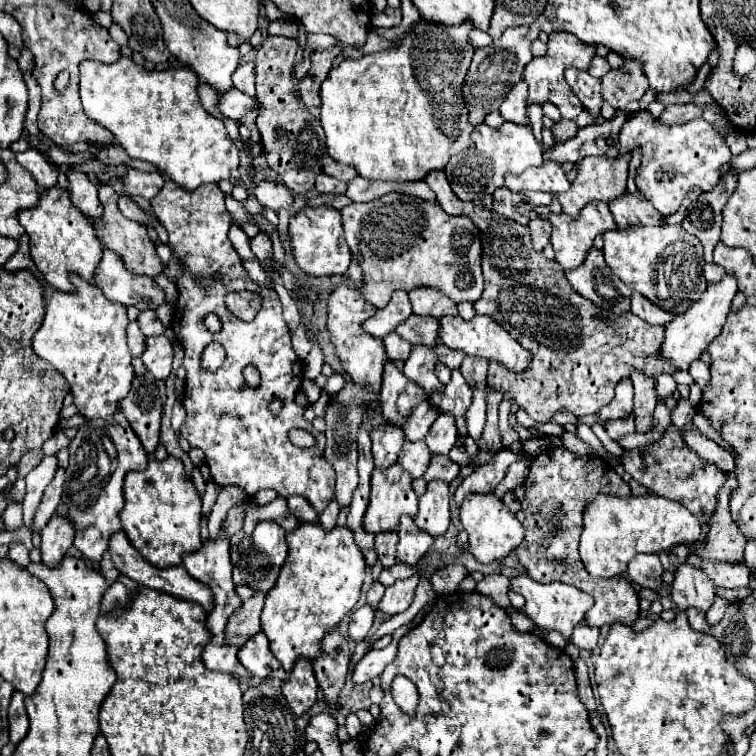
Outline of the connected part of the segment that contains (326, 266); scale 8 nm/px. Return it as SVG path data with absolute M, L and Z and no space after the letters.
M303 206L297 214L291 216L289 222L289 236L291 236L291 246L293 246L293 256L297 266L313 276L333 276L333 274L345 274L351 252L343 236L343 226L341 226L341 214L339 210L331 206Z

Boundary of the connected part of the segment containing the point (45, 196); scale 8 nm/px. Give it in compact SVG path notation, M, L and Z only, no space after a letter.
M59 186L41 192L37 206L29 210L19 210L19 222L29 234L29 252L35 268L49 286L71 292L73 284L69 284L69 272L75 272L85 280L93 278L93 272L101 260L101 242L97 240L89 220L79 210L73 210L69 192Z

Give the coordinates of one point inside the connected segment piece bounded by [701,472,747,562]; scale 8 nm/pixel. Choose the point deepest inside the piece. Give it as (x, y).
(724, 543)

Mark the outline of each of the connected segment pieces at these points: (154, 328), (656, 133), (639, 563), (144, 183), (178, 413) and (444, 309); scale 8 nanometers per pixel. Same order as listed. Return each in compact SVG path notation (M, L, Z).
M143 310L137 318L137 324L145 336L157 336L157 334L165 332L163 322L157 318L155 310Z
M637 110L629 116L619 134L621 154L631 152L635 146L643 148L641 166L637 170L637 188L645 194L645 198L665 214L665 210L677 210L687 190L699 186L701 190L713 190L719 182L721 164L729 162L731 152L721 136L717 136L709 122L703 118L695 118L693 122L685 122L681 126L661 126L649 110Z
M639 554L637 558L633 558L633 562L629 562L627 574L633 582L637 582L643 588L659 588L661 574L663 574L659 556L657 554Z
M129 168L129 172L123 178L125 194L127 196L143 196L151 200L161 188L163 188L163 176L159 172L141 172L135 168Z
M176 400L173 407L171 426L174 431L178 431L186 419L186 411L180 400Z
M413 288L409 292L411 304L413 304L413 314L419 316L433 316L433 318L441 318L441 316L457 316L457 304L449 302L449 298L445 298L445 294L441 294L441 290L433 290L433 288Z

